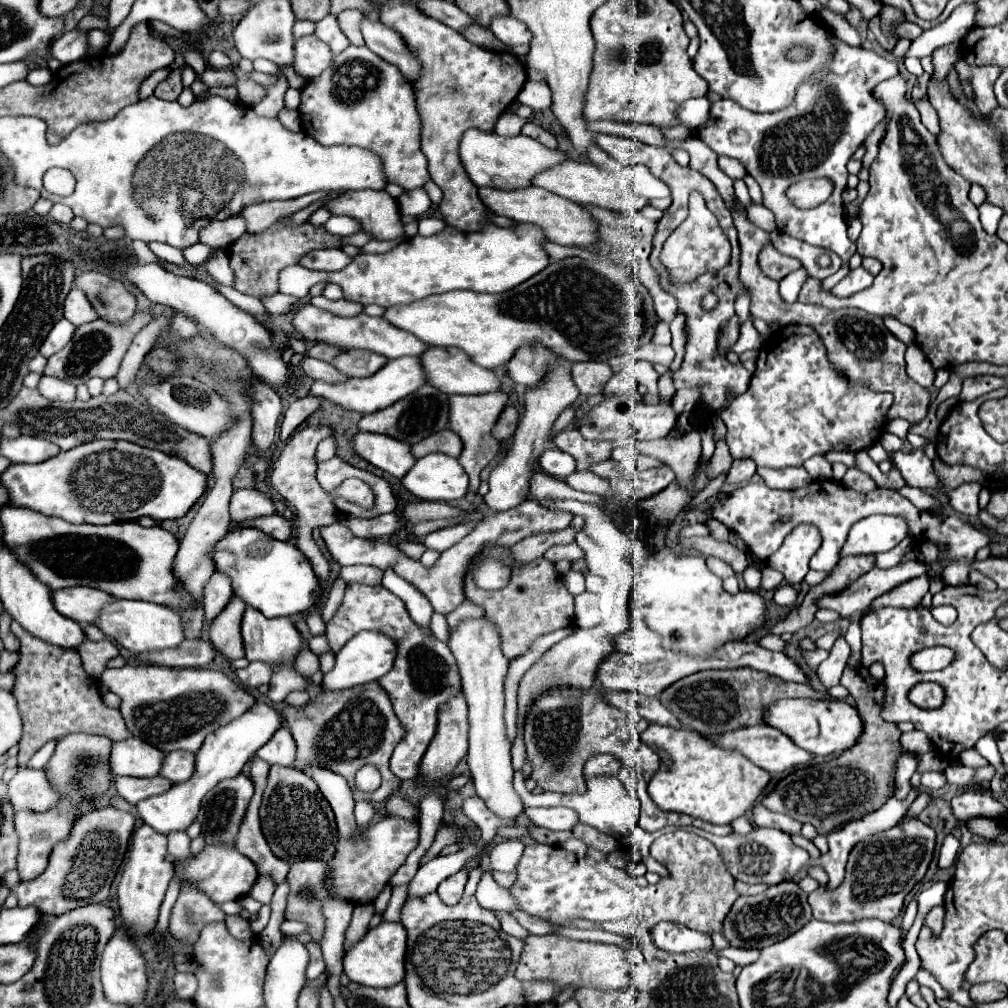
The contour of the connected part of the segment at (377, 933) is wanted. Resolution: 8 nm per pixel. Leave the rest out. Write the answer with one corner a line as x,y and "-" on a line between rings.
380,922
376,928
368,930
366,936
346,952
344,956
344,972
346,976
362,986
394,986
404,980
406,968
404,968
404,958
406,958
406,930
402,928
400,922

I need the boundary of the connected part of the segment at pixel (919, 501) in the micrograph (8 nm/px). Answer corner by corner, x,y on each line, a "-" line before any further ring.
902,488
900,490
900,494
902,496
906,496
916,508
920,508
920,510
928,510
928,508
936,508
940,502
936,500
936,498
932,498
932,496
928,496
928,494
924,494
922,490
914,490
914,488

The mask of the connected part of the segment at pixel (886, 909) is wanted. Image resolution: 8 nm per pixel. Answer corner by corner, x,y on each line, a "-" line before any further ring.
914,818
862,840
848,858
844,882
834,890
819,886
808,895
813,918
824,922
854,922
862,918
894,922
904,906
904,896
926,874
934,854
934,838
936,832
920,818

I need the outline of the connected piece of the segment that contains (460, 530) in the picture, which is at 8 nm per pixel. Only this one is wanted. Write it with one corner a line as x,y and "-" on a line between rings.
468,522
468,524
458,524
458,526
450,526
450,528
442,528
442,530
436,530
432,534
428,534
424,538
424,546
428,550
438,550
438,552
444,552
448,548
452,548
464,534
468,534
470,530
474,528
474,522

